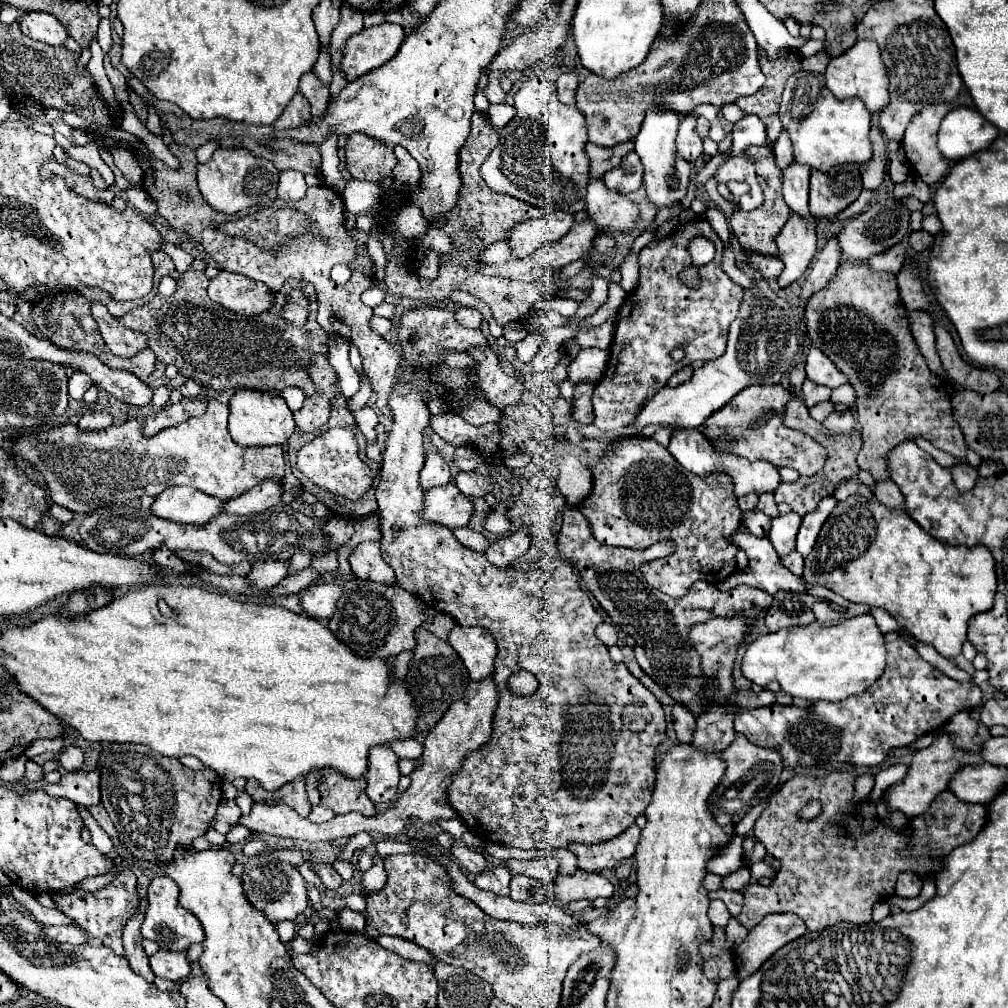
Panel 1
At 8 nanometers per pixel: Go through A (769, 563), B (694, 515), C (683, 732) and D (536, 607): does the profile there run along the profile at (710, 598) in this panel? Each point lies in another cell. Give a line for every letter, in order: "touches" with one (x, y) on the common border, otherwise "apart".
A: touches (747, 585)
B: touches (647, 560)
C: touches (686, 706)
D: touches (573, 566)

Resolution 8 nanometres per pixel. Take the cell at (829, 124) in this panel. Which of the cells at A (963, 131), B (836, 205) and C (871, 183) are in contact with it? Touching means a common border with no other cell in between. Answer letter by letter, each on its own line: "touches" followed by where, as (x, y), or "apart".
A: apart
B: touches (834, 166)
C: touches (870, 146)

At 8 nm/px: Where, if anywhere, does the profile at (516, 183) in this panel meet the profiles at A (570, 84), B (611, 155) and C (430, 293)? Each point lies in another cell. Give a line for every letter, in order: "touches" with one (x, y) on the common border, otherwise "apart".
A: touches (559, 98)
B: touches (588, 158)
C: touches (501, 192)

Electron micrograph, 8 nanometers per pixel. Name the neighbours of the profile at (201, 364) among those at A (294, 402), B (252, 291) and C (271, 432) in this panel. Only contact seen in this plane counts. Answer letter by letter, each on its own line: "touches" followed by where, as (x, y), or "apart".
A: touches (296, 388)
B: touches (232, 309)
C: touches (259, 389)

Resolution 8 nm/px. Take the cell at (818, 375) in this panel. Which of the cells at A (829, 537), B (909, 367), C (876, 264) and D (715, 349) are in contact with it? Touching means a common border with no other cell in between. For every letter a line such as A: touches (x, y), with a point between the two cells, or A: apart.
A: apart
B: touches (831, 361)
C: apart
D: apart

